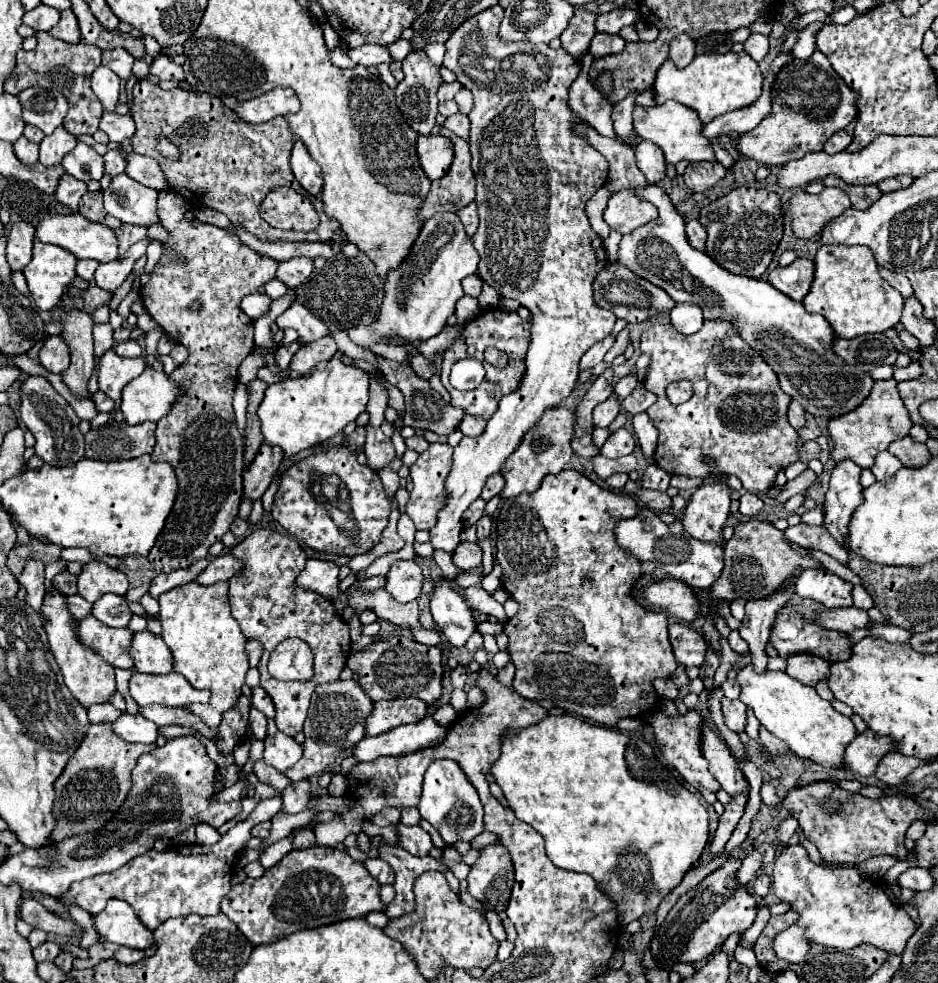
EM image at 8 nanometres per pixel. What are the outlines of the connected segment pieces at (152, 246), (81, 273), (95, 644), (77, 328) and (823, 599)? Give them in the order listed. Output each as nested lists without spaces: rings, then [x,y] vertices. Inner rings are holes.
[[[150,239],[150,243],[148,243],[148,251],[146,251],[146,257],[148,257],[146,273],[150,273],[150,271],[154,269],[156,261],[160,259],[160,255],[162,255],[162,241],[158,241],[158,239]]]
[[[80,259],[78,265],[76,265],[76,273],[78,277],[86,279],[86,281],[92,281],[94,279],[94,271],[98,269],[98,261],[92,261],[92,259]]]
[[[88,615],[78,621],[78,637],[112,667],[130,669],[134,665],[128,655],[128,645],[132,641],[130,629],[114,629],[98,621],[94,615]]]
[[[62,309],[62,337],[70,347],[70,367],[64,371],[64,385],[74,397],[88,399],[88,381],[94,371],[94,349],[92,349],[92,319],[84,311]]]
[[[826,567],[802,571],[796,579],[796,591],[800,597],[810,597],[824,607],[852,605],[852,583],[834,575]]]

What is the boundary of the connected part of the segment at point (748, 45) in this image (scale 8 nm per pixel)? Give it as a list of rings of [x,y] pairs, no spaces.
[[[752,33],[744,41],[744,51],[748,51],[750,57],[754,57],[754,61],[762,61],[762,57],[768,53],[768,37]]]

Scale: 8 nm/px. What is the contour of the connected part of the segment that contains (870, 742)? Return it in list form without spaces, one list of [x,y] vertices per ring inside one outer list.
[[[870,729],[864,733],[858,733],[850,743],[848,749],[844,749],[844,763],[858,775],[870,777],[878,765],[878,761],[894,751],[894,743],[888,741],[888,737],[876,739]]]

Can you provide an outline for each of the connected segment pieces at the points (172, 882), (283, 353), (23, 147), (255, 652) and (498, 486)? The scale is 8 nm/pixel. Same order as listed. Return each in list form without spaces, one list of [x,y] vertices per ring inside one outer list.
[[[280,795],[262,799],[256,809],[248,815],[248,819],[240,821],[234,825],[228,833],[220,837],[218,843],[210,847],[202,845],[182,845],[182,847],[172,847],[168,851],[156,851],[150,849],[148,853],[134,857],[128,861],[128,865],[122,865],[116,869],[116,873],[104,873],[86,879],[84,883],[74,883],[70,889],[60,897],[66,907],[70,903],[80,905],[86,909],[90,915],[100,913],[106,907],[106,901],[116,897],[126,901],[136,917],[150,929],[154,931],[160,923],[164,923],[170,917],[180,917],[180,915],[216,915],[220,913],[220,901],[222,897],[230,891],[230,877],[232,877],[232,863],[238,859],[240,851],[246,849],[248,839],[252,837],[252,827],[260,821],[272,819],[280,811]]]
[[[294,341],[290,345],[282,345],[278,351],[276,351],[276,363],[282,367],[282,369],[288,369],[288,363],[292,359],[292,355],[300,349],[300,343]]]
[[[20,137],[16,143],[14,143],[14,153],[16,153],[16,157],[22,161],[22,163],[26,163],[26,165],[32,165],[32,163],[36,163],[38,161],[38,145],[36,143],[32,143],[32,141],[28,141],[26,137]]]
[[[248,641],[246,653],[248,653],[248,659],[250,659],[250,667],[256,667],[258,661],[260,661],[260,655],[262,655],[262,645],[258,641]]]
[[[496,473],[496,475],[492,475],[492,477],[488,477],[488,481],[486,481],[486,485],[484,485],[484,491],[482,491],[482,499],[492,499],[494,495],[498,495],[500,491],[504,489],[504,477],[500,475],[500,473]]]

